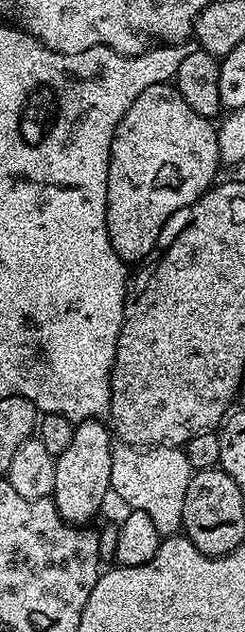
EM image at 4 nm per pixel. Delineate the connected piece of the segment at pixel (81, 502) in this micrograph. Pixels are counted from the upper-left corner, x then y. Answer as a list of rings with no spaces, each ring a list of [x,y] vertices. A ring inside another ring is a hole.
[[[103,419],[81,420],[75,425],[70,446],[56,457],[54,490],[51,499],[56,501],[58,514],[68,524],[87,525],[96,516],[96,511],[110,496],[110,466],[112,465],[113,433]]]

